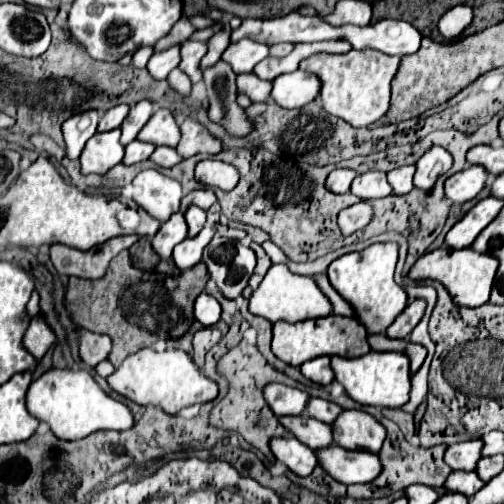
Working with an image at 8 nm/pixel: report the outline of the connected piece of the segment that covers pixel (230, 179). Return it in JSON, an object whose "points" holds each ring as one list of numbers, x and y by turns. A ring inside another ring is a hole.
{"points":[[202,160,196,164,196,180,202,182,204,186,232,190,240,180,240,172,228,162]]}

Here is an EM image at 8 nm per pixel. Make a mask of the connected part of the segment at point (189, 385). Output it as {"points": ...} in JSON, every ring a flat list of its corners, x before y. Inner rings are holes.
{"points":[[144,348,136,354,130,354,128,360,124,360,122,366,112,376,108,376,108,384,112,390,136,404,156,404,168,414,178,414,184,406,210,402,218,396,218,384,210,378,204,378,200,368,184,350,154,352,152,348]]}

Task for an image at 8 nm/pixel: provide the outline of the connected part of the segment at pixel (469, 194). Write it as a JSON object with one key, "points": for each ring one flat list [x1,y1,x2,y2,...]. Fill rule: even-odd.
{"points":[[468,166,462,172,452,174,444,184,448,200,452,200,454,204,464,204,476,198,484,188,486,178,488,178,488,172,480,166]]}

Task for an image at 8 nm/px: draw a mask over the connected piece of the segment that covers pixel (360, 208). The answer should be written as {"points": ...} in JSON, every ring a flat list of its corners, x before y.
{"points":[[362,200,362,202,358,202,354,206,348,206,348,208,344,208,340,212,338,226,348,236,348,234,352,234,352,232,356,232,360,228,366,228,372,222,372,218,374,218,372,204,368,204,368,202]]}

